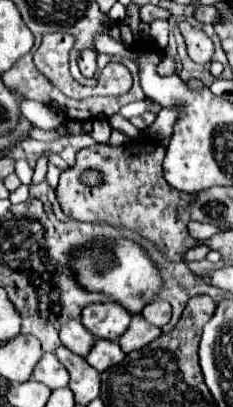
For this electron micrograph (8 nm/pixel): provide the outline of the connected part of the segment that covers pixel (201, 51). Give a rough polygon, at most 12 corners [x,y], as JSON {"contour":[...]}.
{"contour":[[180,21],[190,59],[210,63],[214,43],[200,27]]}

